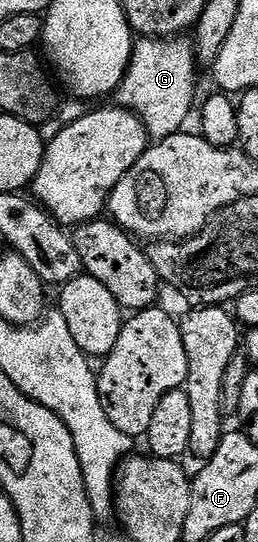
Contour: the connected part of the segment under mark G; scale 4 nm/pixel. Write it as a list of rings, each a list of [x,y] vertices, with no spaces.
[[[139,38],[131,51],[131,64],[113,94],[118,107],[128,108],[141,118],[148,137],[163,140],[184,127],[195,104],[197,61],[192,41],[187,38]]]

